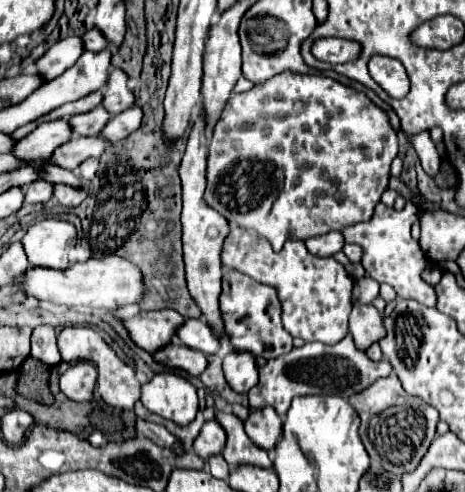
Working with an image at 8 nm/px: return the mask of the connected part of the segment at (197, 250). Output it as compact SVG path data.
M197 117L191 135L187 139L187 151L185 157L181 161L179 167L179 175L183 181L183 215L181 215L181 223L183 223L183 261L185 261L185 277L187 277L187 289L193 297L193 301L197 303L197 307L201 309L205 321L209 323L209 327L213 329L217 339L229 339L225 337L225 329L221 329L221 313L217 313L217 297L221 293L221 245L229 233L229 223L225 221L225 217L221 217L211 205L205 205L205 165L207 165L207 131L205 131L205 119Z

